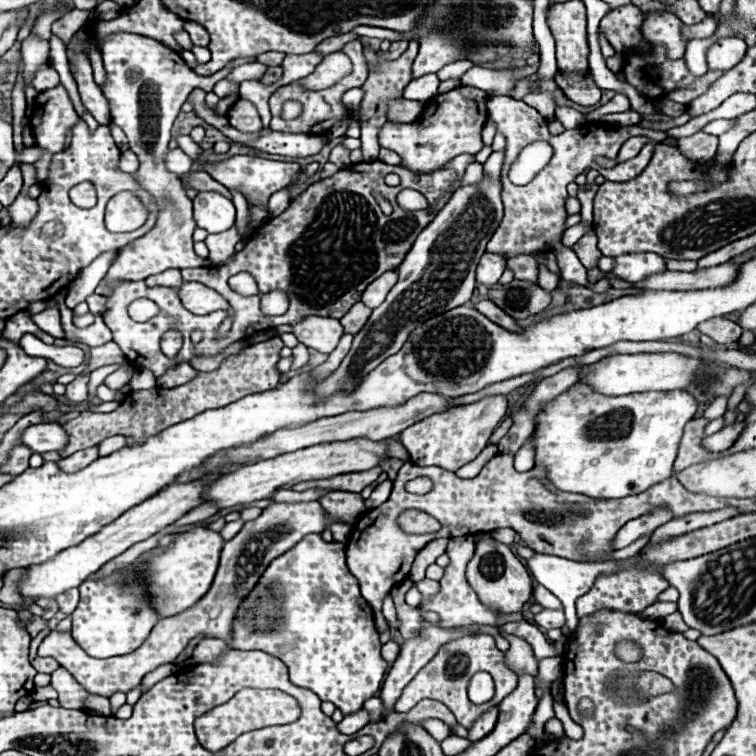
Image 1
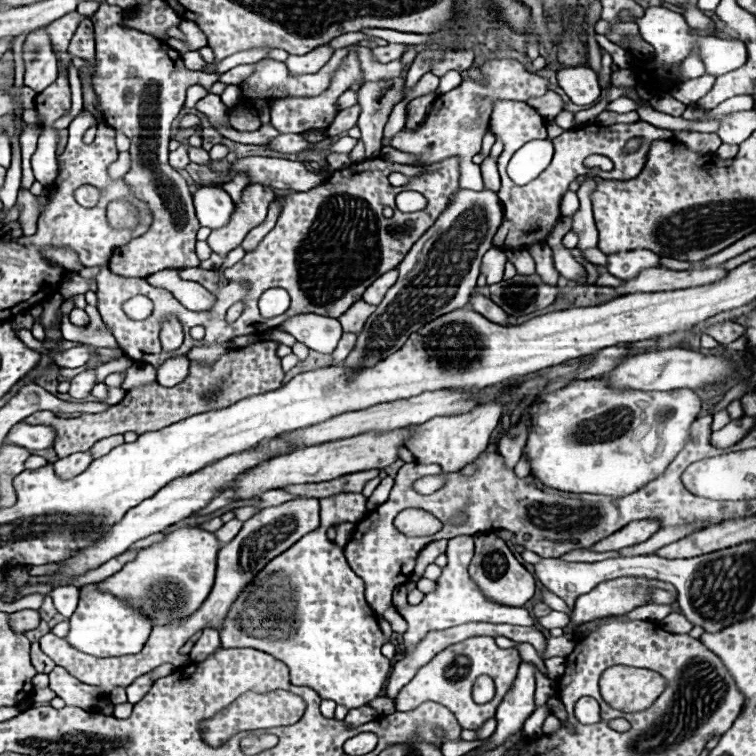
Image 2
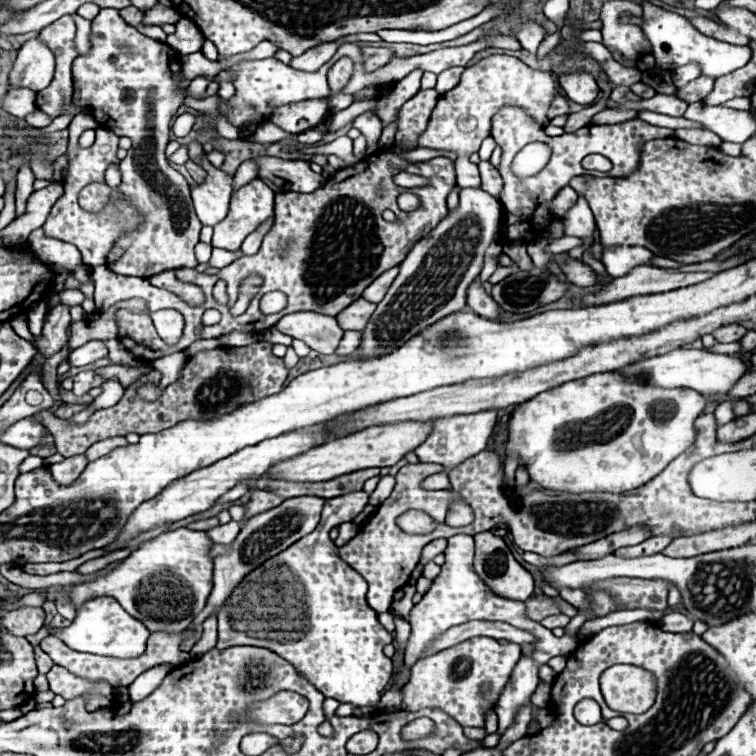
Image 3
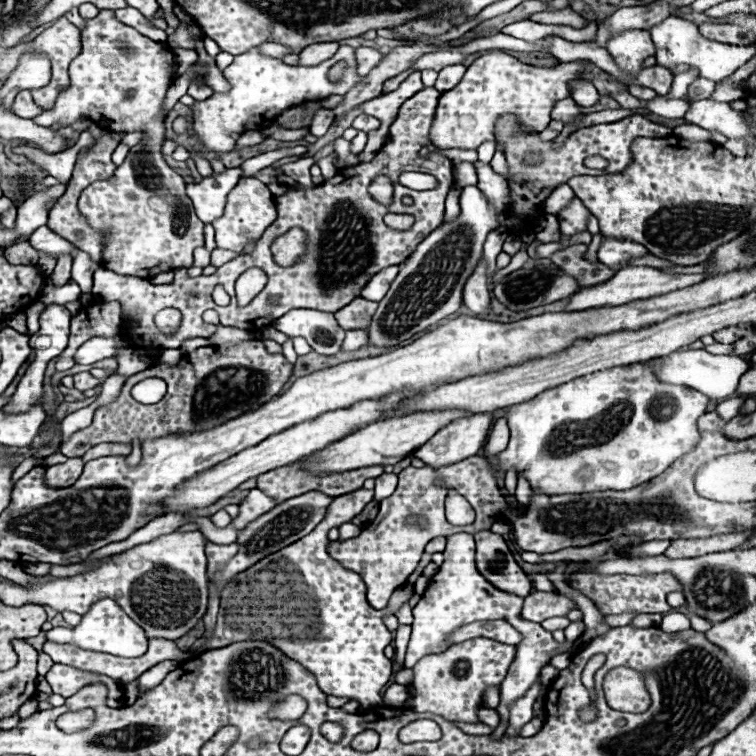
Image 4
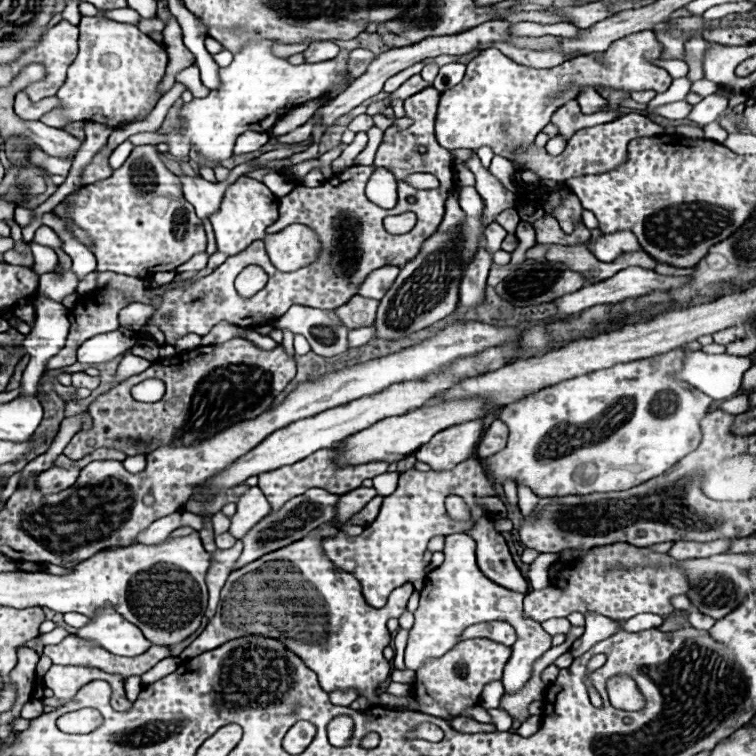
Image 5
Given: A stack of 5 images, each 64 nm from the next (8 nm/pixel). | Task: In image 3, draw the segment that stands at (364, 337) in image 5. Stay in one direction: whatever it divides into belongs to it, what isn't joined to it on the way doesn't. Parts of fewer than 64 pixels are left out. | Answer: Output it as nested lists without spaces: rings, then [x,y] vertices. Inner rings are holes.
[[[348,330],[348,332],[344,332],[344,338],[342,338],[340,346],[336,348],[336,354],[338,356],[348,356],[348,354],[356,352],[358,346],[360,346],[360,332]]]

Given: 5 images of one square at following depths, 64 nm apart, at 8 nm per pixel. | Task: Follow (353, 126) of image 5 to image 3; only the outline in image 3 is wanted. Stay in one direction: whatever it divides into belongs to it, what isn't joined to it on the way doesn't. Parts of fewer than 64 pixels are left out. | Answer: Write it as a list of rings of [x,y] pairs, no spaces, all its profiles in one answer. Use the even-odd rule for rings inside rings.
[[[364,112],[364,114],[360,114],[360,116],[354,120],[352,126],[358,128],[358,130],[366,136],[370,152],[376,152],[376,150],[378,150],[378,138],[380,138],[380,132],[382,132],[382,128],[380,128],[382,122],[380,122],[380,118],[378,118],[376,114],[372,114],[372,112]]]

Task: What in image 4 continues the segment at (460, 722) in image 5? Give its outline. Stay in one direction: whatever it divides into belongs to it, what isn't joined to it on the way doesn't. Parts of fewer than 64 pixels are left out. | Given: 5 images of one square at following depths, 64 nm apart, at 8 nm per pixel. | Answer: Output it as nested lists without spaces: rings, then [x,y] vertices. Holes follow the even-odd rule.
[[[458,724],[466,734],[472,734],[472,736],[488,736],[488,734],[492,734],[492,728],[488,728],[486,724]]]

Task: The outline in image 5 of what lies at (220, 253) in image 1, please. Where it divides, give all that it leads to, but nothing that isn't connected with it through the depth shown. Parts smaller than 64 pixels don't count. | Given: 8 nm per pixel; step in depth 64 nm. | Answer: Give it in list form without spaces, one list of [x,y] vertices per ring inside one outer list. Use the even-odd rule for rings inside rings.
[[[240,176],[224,194],[220,210],[210,216],[210,222],[216,232],[216,242],[218,250],[226,252],[228,256],[242,252],[248,244],[254,240],[262,240],[266,236],[266,228],[278,218],[278,204],[275,204],[277,197],[258,180],[252,180],[248,176]]]

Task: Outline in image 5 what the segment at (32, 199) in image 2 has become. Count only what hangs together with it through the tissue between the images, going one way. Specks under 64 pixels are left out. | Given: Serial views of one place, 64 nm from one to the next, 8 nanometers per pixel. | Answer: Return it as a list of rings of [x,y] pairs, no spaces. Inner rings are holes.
[[[40,226],[34,234],[34,242],[40,246],[48,246],[48,248],[62,248],[62,240],[58,238],[58,234],[48,228],[48,226]]]

